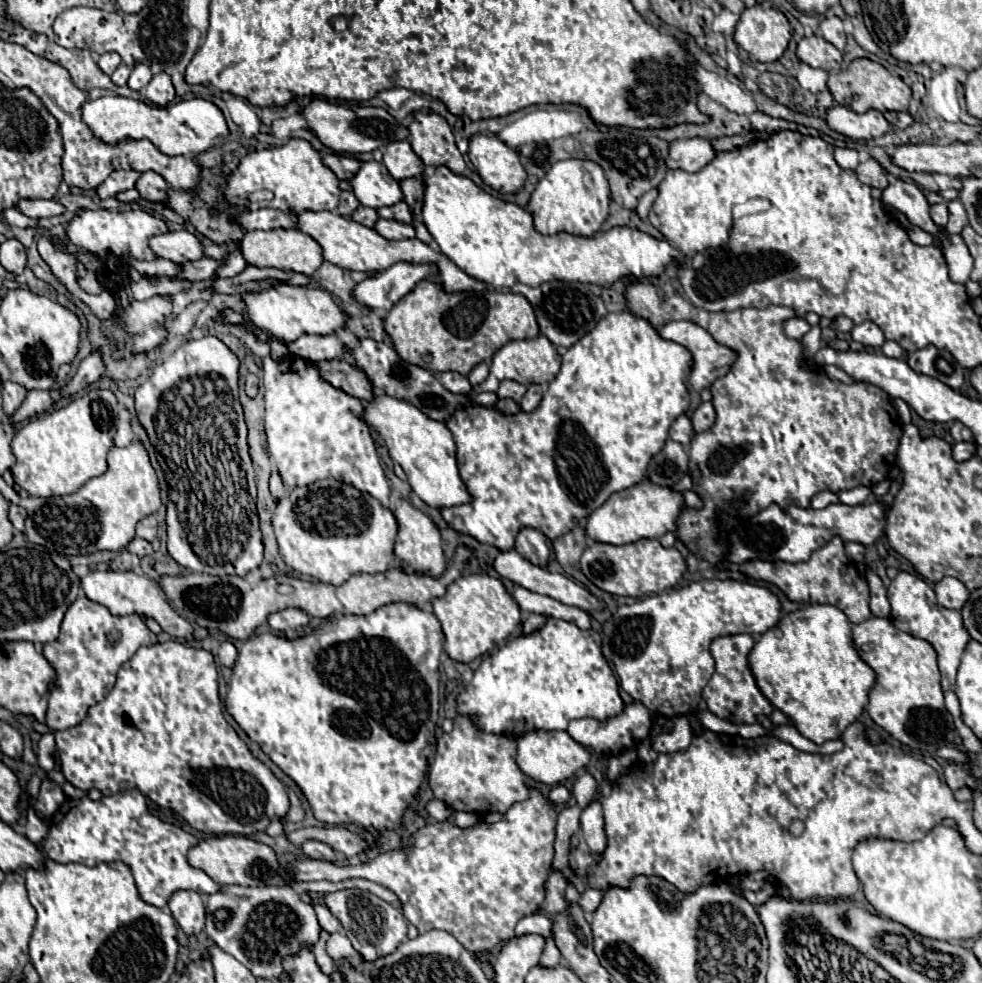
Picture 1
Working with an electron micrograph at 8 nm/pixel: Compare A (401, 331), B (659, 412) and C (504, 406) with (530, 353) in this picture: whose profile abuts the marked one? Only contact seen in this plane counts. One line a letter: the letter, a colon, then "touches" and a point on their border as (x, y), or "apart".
A: touches (512, 341)
B: touches (559, 369)
C: apart

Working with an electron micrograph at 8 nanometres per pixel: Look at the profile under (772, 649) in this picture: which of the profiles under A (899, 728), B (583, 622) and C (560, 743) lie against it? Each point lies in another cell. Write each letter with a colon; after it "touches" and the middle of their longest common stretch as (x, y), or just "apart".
A: touches (865, 663)
B: apart
C: apart

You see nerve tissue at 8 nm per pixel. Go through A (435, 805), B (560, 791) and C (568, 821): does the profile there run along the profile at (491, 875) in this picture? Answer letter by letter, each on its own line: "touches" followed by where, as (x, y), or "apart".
A: touches (441, 821)
B: touches (551, 801)
C: touches (554, 841)

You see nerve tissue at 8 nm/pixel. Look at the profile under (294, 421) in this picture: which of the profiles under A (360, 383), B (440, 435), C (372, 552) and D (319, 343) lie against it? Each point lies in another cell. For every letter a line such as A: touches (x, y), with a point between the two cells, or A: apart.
A: touches (333, 385)
B: touches (363, 419)
C: touches (349, 483)
D: touches (301, 358)

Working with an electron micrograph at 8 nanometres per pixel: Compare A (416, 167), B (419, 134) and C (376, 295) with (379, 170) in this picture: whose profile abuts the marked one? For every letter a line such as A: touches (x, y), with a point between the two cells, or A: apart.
A: touches (388, 171)
B: apart
C: apart

